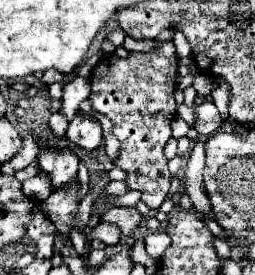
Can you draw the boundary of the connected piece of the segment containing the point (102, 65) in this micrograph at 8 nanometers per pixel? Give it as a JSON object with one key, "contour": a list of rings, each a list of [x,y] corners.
{"contour":[[[173,41],[163,43],[155,47],[151,53],[129,53],[127,59],[121,59],[117,55],[105,55],[91,75],[91,95],[89,101],[95,111],[105,113],[113,121],[113,135],[121,141],[121,153],[117,159],[117,167],[127,171],[129,189],[137,189],[143,193],[143,201],[157,209],[169,193],[169,179],[171,173],[167,169],[167,159],[163,157],[163,147],[171,137],[171,119],[177,115],[177,103],[175,103],[175,79],[177,79],[177,55]]]}

